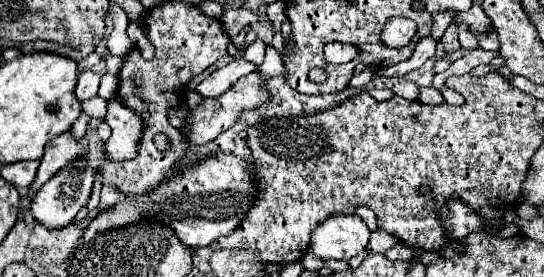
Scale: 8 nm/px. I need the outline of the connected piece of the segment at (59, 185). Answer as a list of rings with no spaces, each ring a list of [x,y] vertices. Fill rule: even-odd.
[[[89,156],[75,158],[75,162],[69,162],[67,166],[63,166],[63,170],[59,170],[59,174],[55,174],[51,180],[47,180],[41,186],[41,190],[35,194],[31,208],[29,208],[33,218],[47,228],[67,226],[77,216],[77,212],[89,202],[93,182],[95,182],[95,168],[93,168]]]

